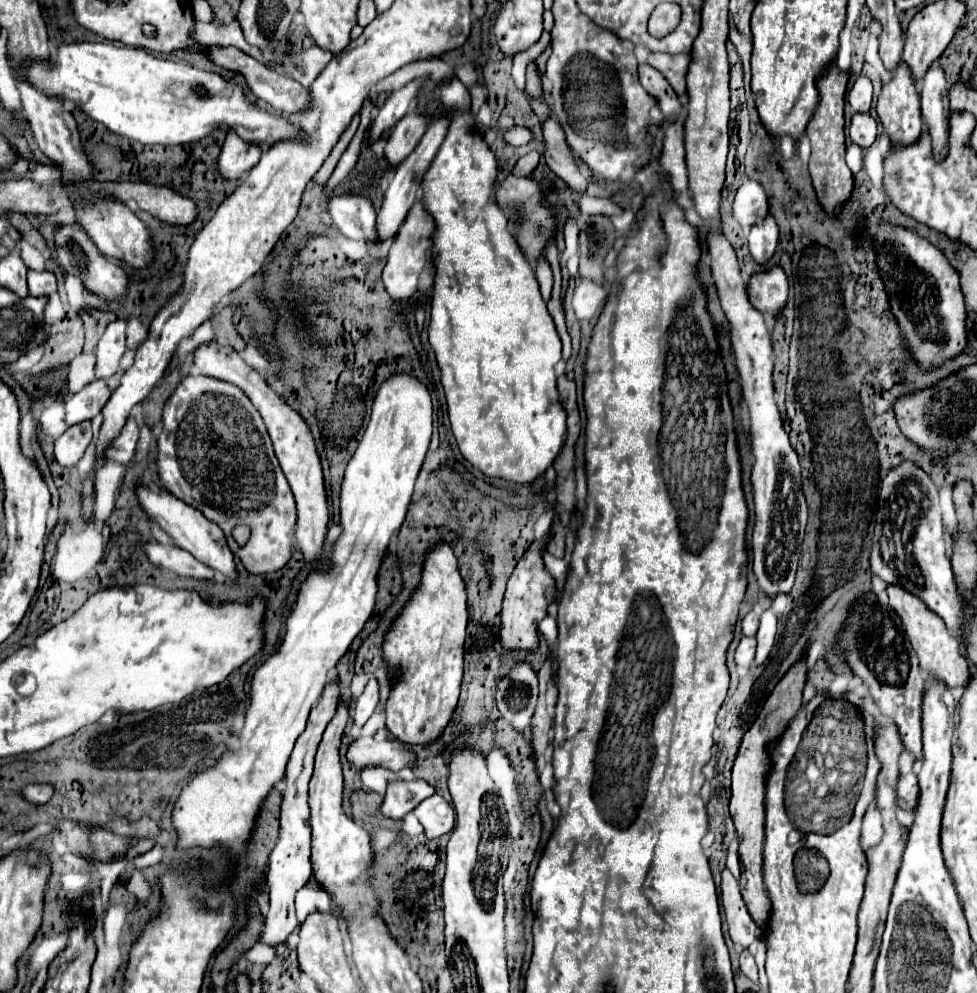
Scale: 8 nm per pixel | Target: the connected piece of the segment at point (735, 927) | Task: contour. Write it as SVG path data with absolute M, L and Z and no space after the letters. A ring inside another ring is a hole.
M728 869L722 871L720 887L722 887L722 905L724 905L724 913L726 913L726 921L728 921L730 939L734 941L734 945L742 947L742 951L748 951L750 943L756 939L758 925L750 917L746 903L742 899L742 893L740 893L740 885Z

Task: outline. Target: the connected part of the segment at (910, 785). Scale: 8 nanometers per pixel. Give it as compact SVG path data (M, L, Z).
M916 773L902 775L896 791L898 791L898 807L902 807L906 811L914 811L914 805L918 805L918 777L916 777Z

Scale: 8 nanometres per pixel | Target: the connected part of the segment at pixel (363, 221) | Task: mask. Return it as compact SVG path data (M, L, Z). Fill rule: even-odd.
M330 195L328 211L336 229L350 239L374 241L376 211L366 195Z

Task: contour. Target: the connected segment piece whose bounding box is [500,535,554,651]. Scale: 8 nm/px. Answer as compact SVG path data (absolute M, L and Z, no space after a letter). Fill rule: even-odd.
M548 535L544 539L536 539L530 545L528 553L524 553L524 557L518 561L508 581L508 589L506 589L506 597L502 605L502 629L500 629L500 641L506 651L516 651L516 649L530 651L538 647L538 629L534 625L534 619L542 619L546 615L546 609L550 603L544 591L548 585L554 585L554 579L546 573L544 563L542 563L546 541L548 541Z

